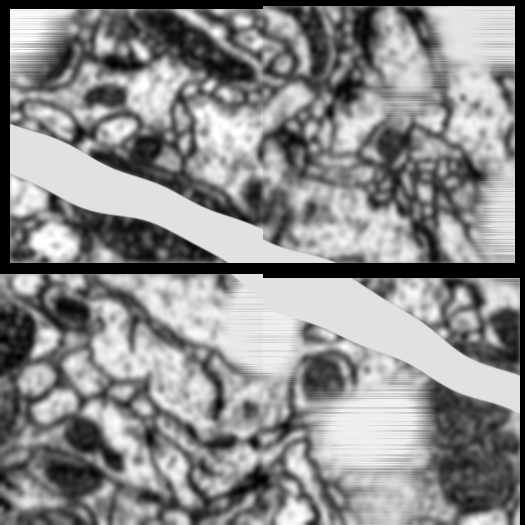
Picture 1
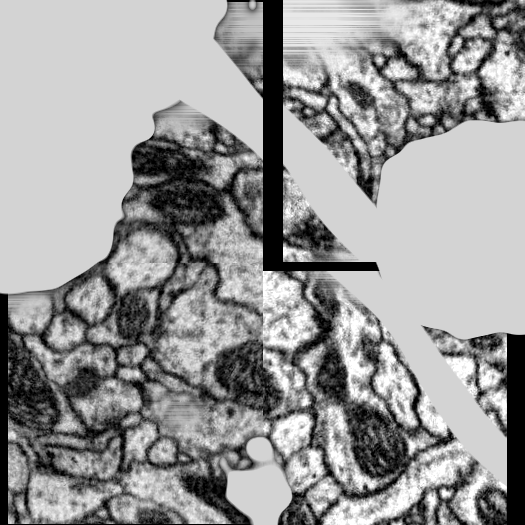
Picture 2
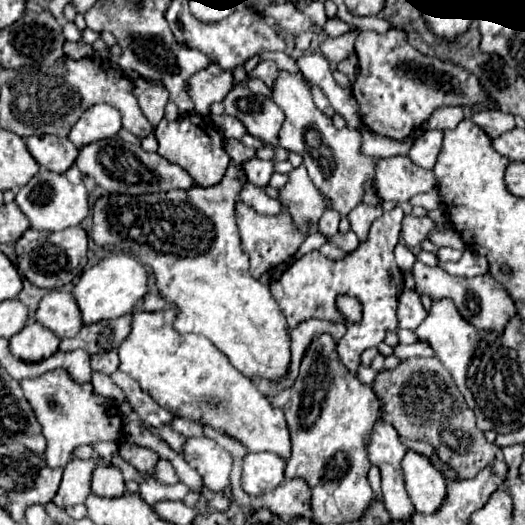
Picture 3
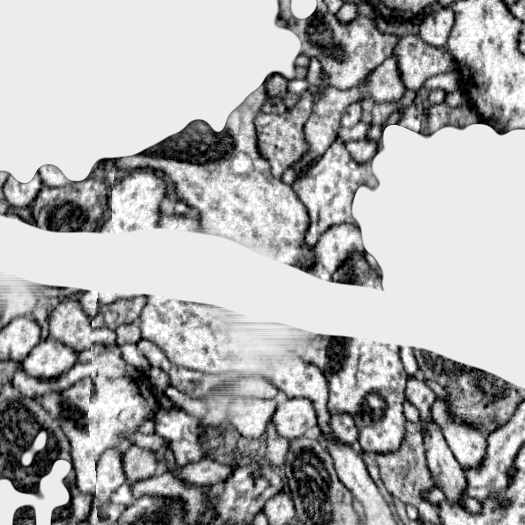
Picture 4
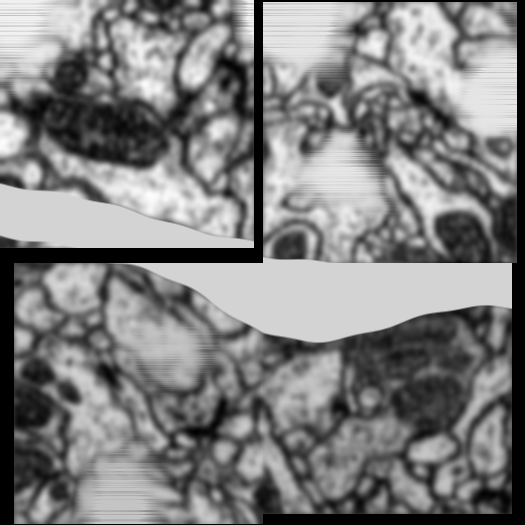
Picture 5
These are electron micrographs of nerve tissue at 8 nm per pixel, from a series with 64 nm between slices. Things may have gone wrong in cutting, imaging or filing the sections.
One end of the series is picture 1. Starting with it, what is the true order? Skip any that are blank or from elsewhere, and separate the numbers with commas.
1, 5, 4, 3, 2

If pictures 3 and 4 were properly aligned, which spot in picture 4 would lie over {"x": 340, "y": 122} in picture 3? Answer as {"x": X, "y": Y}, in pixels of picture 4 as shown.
{"x": 348, "y": 15}

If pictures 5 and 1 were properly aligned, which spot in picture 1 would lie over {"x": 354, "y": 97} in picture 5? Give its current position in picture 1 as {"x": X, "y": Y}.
{"x": 411, "y": 167}

